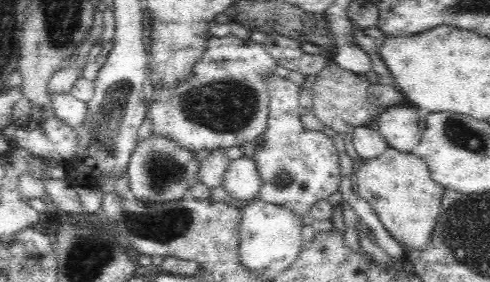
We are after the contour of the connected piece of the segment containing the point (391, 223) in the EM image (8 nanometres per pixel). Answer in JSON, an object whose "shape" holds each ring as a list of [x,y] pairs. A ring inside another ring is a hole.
{"shape":[[[388,148],[373,159],[361,159],[357,169],[357,193],[375,210],[385,229],[411,249],[423,249],[433,233],[446,189],[430,174],[426,161],[414,152]]]}

